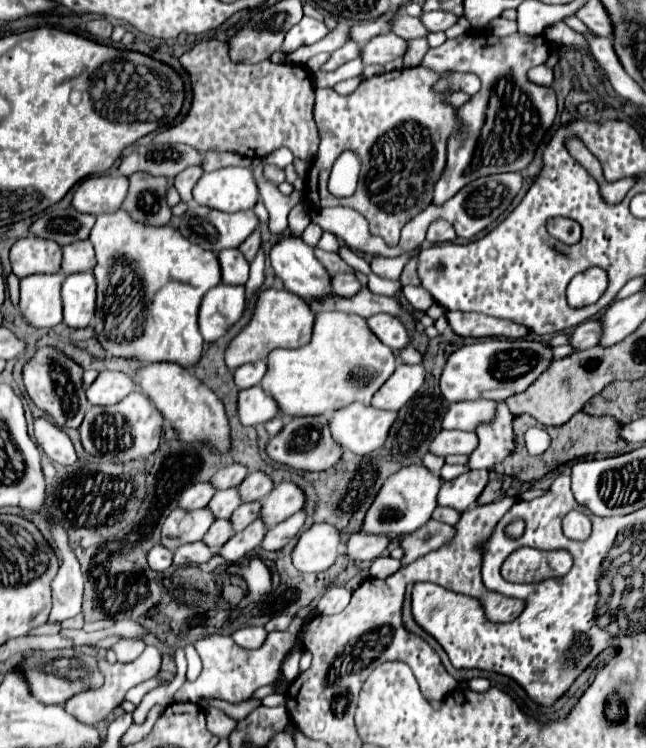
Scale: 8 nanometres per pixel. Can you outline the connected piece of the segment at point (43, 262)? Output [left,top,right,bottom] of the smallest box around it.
[10,236,62,278]

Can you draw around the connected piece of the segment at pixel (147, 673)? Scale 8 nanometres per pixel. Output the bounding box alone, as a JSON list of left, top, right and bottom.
[64,646,162,726]

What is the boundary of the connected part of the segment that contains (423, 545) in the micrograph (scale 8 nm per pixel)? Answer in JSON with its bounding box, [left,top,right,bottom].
[400,520,456,566]

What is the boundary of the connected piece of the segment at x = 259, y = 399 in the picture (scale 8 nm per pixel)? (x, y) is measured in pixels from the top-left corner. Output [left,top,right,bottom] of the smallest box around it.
[238,386,278,426]

